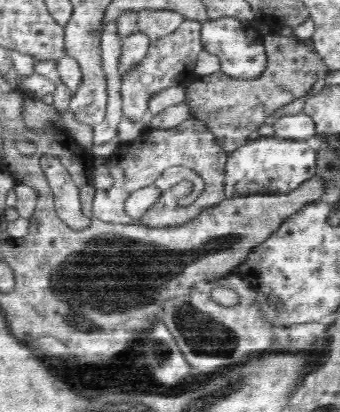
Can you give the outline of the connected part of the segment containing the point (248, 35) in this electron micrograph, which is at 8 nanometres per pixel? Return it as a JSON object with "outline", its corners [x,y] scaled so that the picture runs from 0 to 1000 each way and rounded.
{"outline":[[[659,39],[594,56],[588,90],[597,117],[647,146],[647,172],[679,189],[762,189],[785,165],[785,133],[774,109],[774,78],[762,78],[735,51],[706,51]]]}

